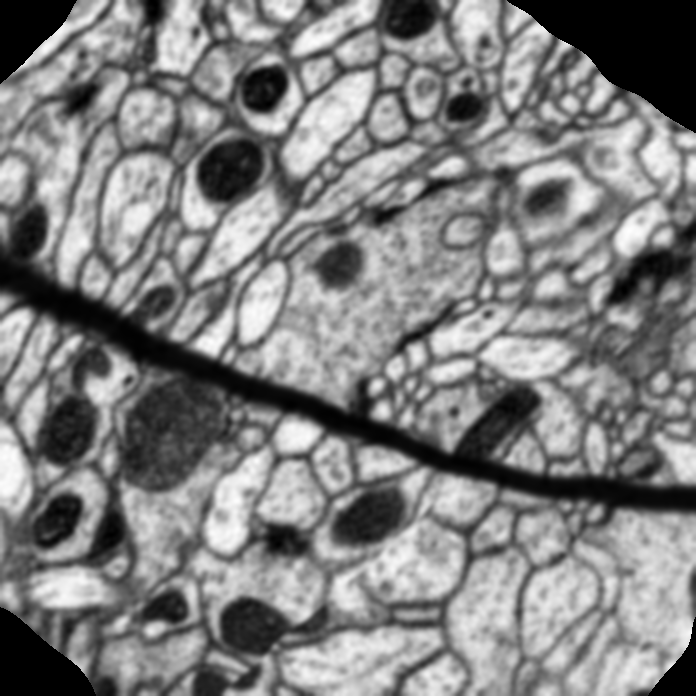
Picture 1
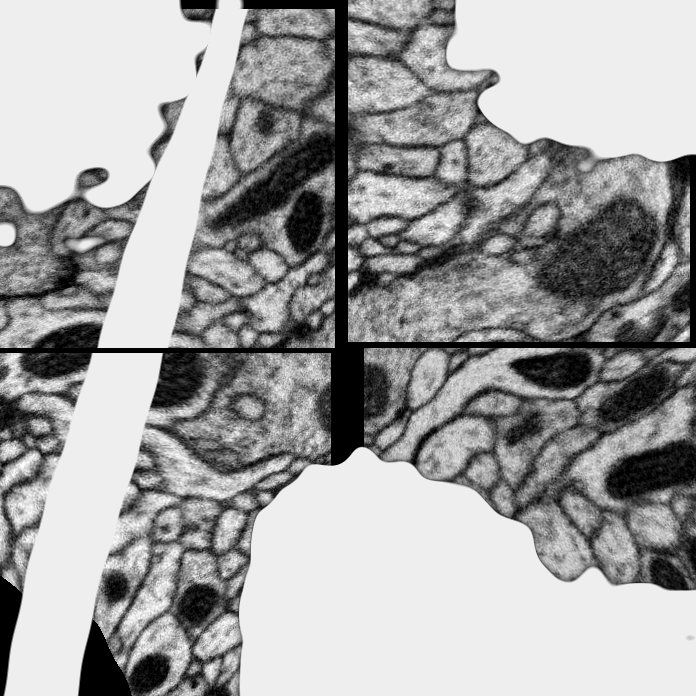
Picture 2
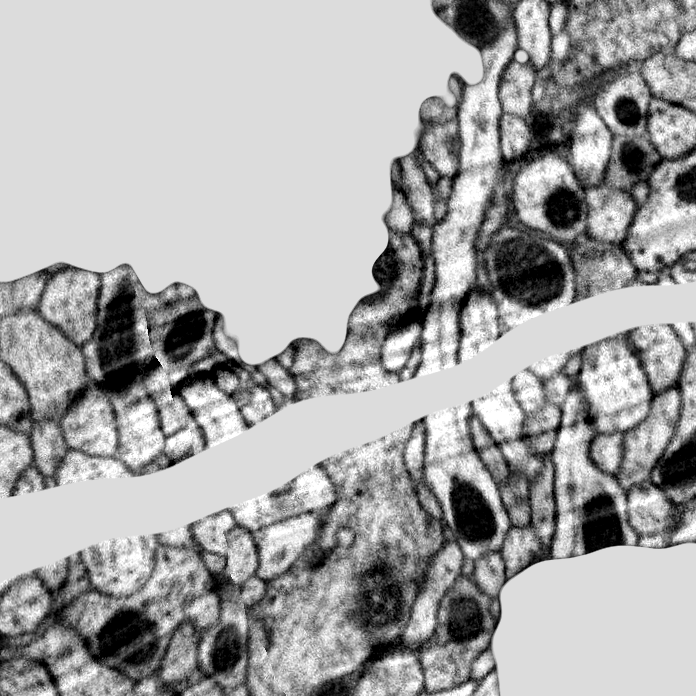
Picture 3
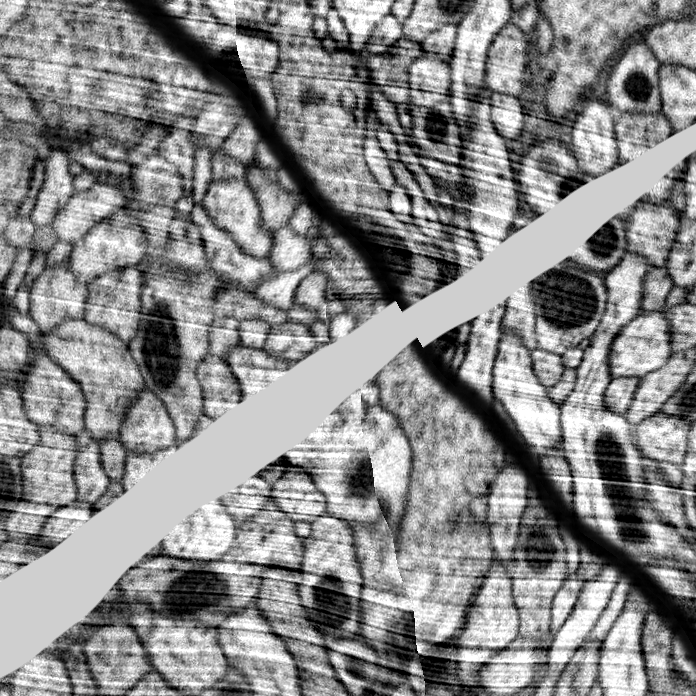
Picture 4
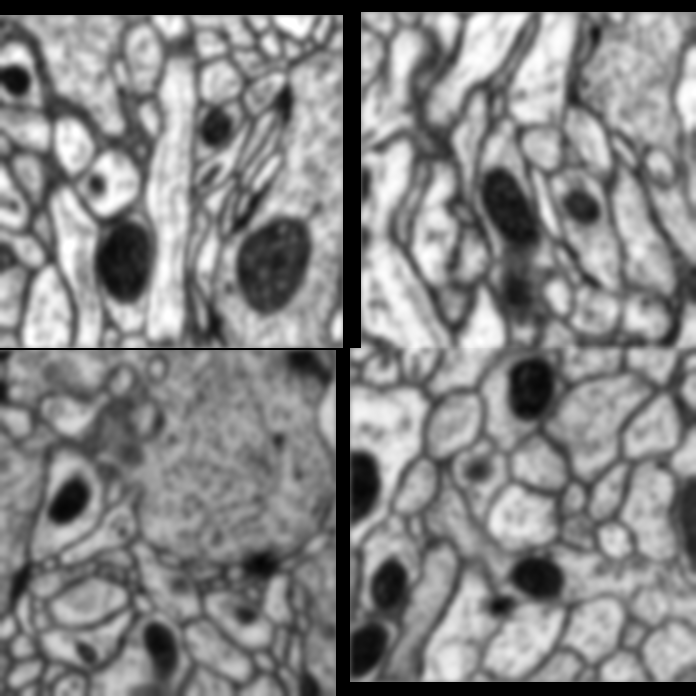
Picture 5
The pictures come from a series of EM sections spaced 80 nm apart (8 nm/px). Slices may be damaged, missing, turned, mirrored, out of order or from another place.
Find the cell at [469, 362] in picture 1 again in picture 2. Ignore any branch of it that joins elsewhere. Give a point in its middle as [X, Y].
[271, 265]

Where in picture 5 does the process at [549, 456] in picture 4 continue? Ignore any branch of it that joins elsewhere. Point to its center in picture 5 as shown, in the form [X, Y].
[466, 139]

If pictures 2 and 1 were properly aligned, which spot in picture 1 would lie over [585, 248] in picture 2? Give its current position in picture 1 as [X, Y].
[185, 432]

